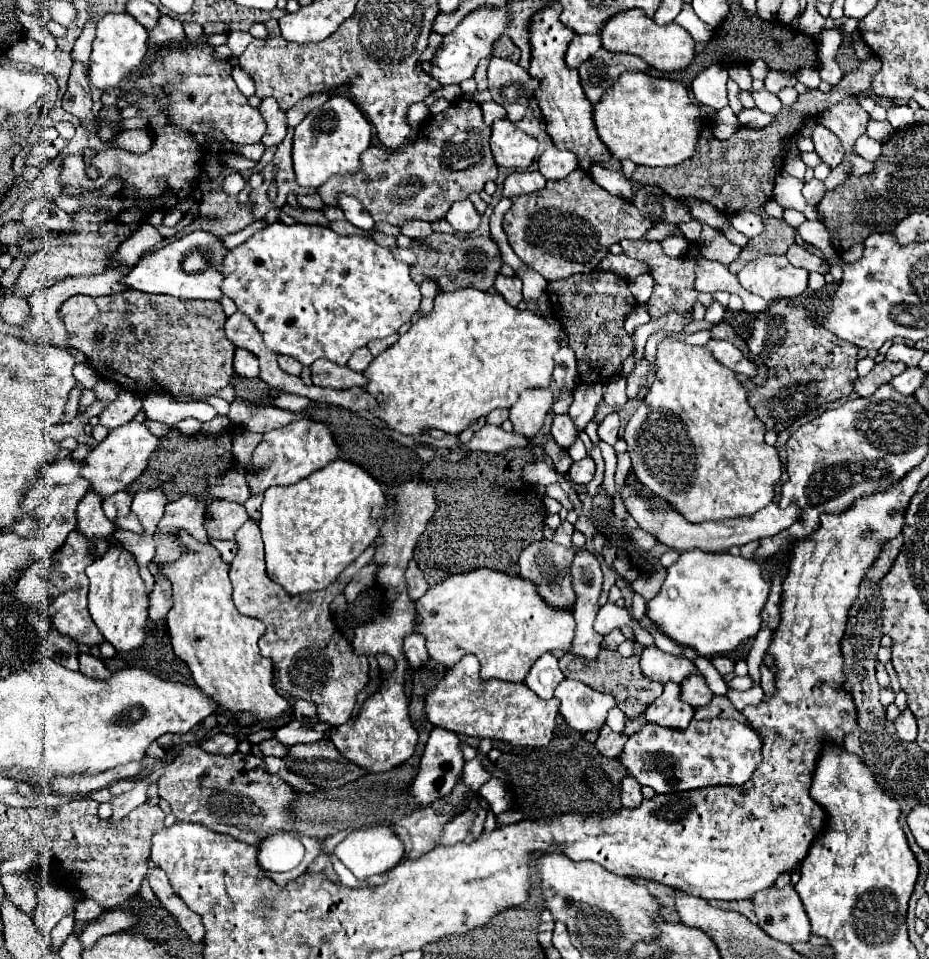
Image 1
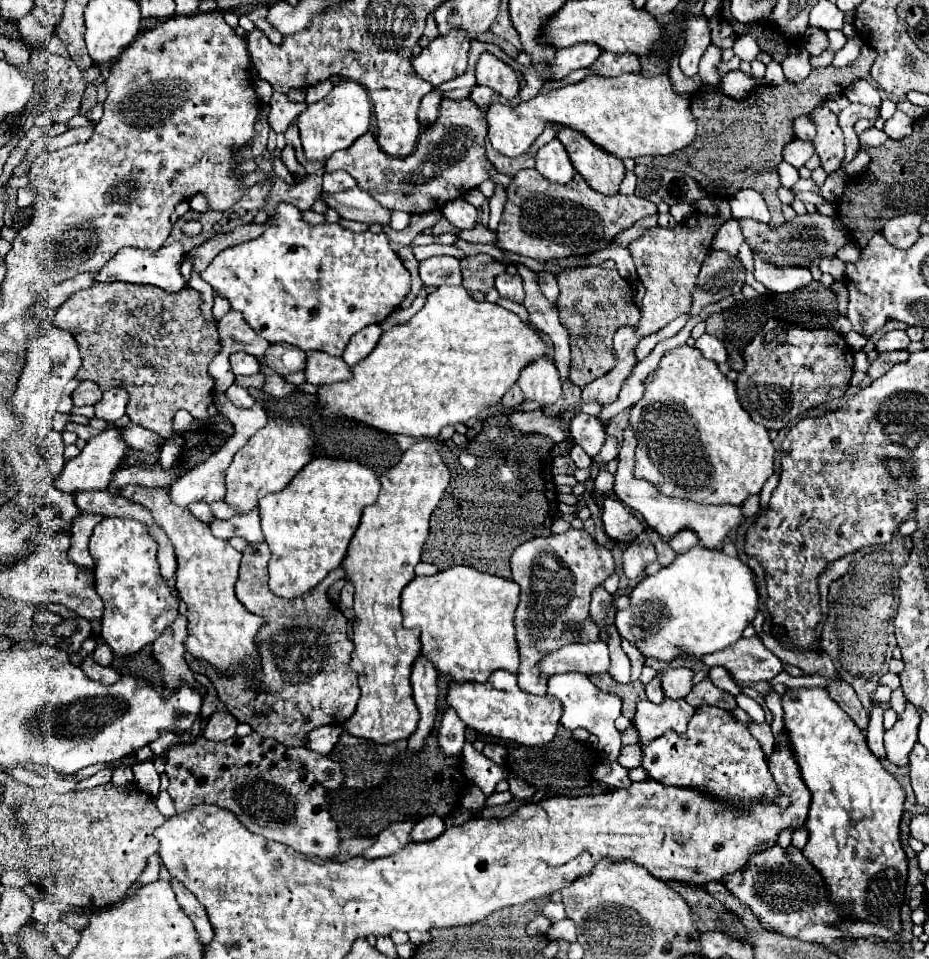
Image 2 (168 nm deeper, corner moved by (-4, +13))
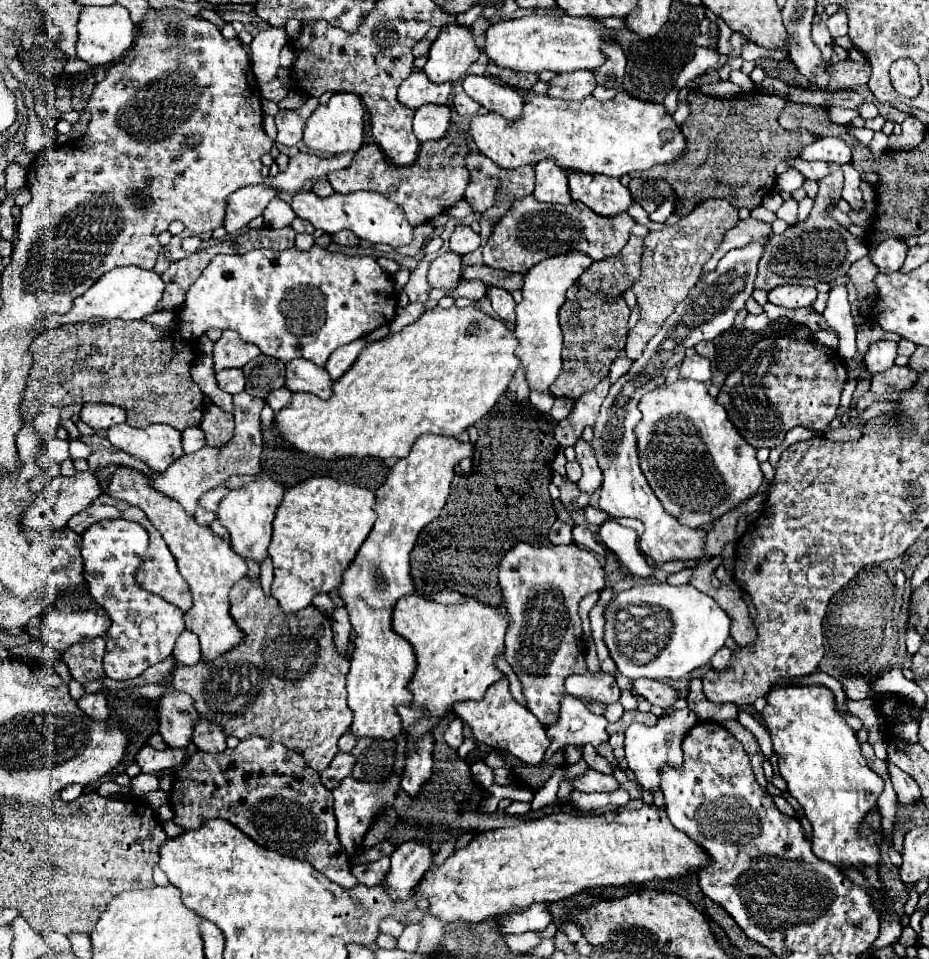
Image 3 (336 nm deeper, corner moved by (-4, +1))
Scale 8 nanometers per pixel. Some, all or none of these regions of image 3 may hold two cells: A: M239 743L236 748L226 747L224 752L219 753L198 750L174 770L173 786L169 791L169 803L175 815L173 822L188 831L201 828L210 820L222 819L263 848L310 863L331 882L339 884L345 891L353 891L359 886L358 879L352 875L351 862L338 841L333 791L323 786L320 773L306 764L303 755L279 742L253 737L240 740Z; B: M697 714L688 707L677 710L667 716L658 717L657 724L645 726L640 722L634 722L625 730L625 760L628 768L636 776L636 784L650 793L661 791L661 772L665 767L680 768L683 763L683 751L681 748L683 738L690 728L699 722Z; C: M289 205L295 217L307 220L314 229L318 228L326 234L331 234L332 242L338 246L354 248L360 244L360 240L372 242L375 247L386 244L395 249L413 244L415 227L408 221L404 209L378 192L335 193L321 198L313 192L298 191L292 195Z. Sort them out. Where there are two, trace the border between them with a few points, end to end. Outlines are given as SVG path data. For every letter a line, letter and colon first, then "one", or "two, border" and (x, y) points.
A: one
B: one
C: two, border (331, 234), (335, 231), (348, 229), (361, 239)

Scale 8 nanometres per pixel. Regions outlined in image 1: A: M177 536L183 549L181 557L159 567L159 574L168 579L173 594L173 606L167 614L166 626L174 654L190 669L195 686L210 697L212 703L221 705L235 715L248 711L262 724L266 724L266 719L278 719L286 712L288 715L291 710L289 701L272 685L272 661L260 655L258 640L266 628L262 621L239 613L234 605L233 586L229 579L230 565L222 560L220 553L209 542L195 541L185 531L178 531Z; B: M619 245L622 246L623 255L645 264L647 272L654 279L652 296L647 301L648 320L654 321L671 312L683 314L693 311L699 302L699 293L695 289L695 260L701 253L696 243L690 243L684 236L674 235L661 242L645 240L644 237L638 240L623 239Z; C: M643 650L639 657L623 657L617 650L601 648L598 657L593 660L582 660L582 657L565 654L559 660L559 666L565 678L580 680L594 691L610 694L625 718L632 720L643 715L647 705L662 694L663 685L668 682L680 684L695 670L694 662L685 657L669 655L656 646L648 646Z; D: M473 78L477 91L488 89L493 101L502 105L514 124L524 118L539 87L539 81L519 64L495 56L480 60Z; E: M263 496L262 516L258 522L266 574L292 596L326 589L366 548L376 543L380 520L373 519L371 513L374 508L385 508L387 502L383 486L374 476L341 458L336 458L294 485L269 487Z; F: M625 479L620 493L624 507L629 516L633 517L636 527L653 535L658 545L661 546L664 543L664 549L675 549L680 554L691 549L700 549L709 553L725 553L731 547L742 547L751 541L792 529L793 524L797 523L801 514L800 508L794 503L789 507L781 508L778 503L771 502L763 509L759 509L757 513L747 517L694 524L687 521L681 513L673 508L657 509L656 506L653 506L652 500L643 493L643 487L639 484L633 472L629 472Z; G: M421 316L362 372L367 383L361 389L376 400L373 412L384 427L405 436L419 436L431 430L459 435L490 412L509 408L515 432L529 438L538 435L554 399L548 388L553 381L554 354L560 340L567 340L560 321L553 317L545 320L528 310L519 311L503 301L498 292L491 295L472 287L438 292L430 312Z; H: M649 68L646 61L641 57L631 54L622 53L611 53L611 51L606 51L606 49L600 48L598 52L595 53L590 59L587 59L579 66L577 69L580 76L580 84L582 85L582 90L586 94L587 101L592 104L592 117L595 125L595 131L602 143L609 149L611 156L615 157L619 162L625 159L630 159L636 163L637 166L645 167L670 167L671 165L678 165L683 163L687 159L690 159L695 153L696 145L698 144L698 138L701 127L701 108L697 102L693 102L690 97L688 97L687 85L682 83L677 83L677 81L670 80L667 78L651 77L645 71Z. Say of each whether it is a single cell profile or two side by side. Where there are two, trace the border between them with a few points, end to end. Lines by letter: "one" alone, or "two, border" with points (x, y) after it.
A: one
B: two, border (661, 242), (660, 246), (662, 249), (674, 257), (685, 253), (686, 247), (690, 243)
C: two, border (640, 656), (638, 664), (641, 673), (651, 681), (657, 681), (662, 686)
D: two, border (490, 58), (486, 69), (488, 88)
E: one
F: one
G: two, border (547, 388), (526, 388), (509, 408)
H: two, border (644, 72), (624, 71), (600, 99), (592, 104)

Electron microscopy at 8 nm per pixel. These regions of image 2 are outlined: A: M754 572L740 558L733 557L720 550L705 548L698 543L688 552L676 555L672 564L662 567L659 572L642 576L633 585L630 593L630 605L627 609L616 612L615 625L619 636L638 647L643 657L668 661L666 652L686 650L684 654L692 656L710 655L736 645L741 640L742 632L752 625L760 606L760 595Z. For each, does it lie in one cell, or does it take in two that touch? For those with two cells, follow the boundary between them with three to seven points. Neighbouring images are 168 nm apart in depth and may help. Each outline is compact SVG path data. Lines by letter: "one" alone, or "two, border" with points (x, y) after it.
A: one

